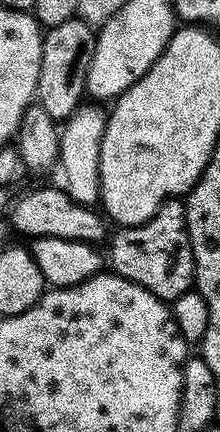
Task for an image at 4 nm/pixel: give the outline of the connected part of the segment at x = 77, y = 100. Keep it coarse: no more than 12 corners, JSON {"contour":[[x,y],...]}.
{"contour":[[96,30],[43,34],[37,103],[58,123],[85,97]]}

